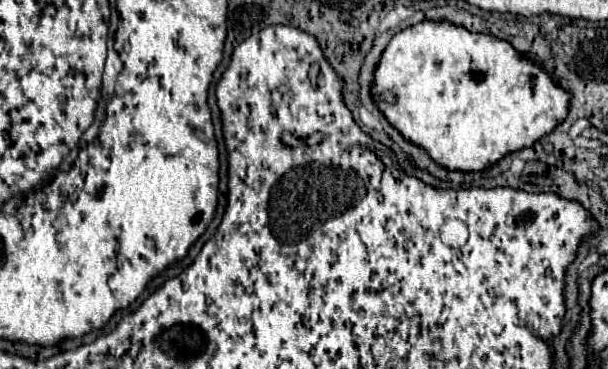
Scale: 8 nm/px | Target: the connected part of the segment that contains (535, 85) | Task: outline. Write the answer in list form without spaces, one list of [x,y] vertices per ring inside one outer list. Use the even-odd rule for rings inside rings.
[[[423,21],[393,35],[375,65],[371,97],[387,121],[409,143],[425,149],[439,167],[467,173],[485,171],[505,155],[531,147],[565,119],[569,107],[569,93],[557,89],[551,77],[519,55],[511,43],[483,33],[469,33],[445,21]]]

